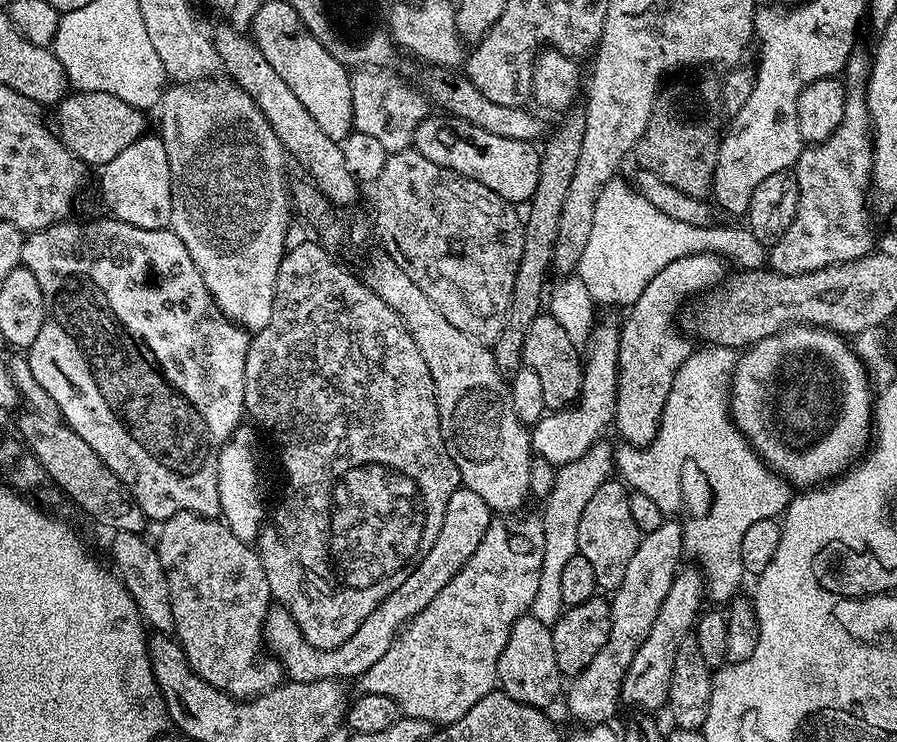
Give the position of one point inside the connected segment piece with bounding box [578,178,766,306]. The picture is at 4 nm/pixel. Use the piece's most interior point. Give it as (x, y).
(632, 240)

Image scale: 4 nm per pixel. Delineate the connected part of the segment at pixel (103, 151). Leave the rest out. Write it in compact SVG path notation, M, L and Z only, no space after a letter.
M73 91L60 101L55 112L54 128L61 142L89 166L103 166L118 158L118 154L122 154L122 150L130 146L130 142L145 135L147 128L144 127L148 124L144 117L147 116L145 109L130 106L130 102L114 98L114 94L101 92Z

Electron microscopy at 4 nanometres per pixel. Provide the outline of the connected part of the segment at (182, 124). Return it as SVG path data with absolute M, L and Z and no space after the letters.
M220 79L199 84L173 83L165 87L158 105L158 135L166 146L172 179L170 230L182 238L182 246L190 250L190 258L194 258L194 266L198 266L206 290L210 290L224 317L240 325L245 332L255 334L268 325L270 314L274 314L278 266L289 243L290 188L287 183L284 185L286 153L254 98L239 85Z

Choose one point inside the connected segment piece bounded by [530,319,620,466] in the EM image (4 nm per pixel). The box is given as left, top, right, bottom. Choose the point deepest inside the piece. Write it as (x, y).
(560, 436)

